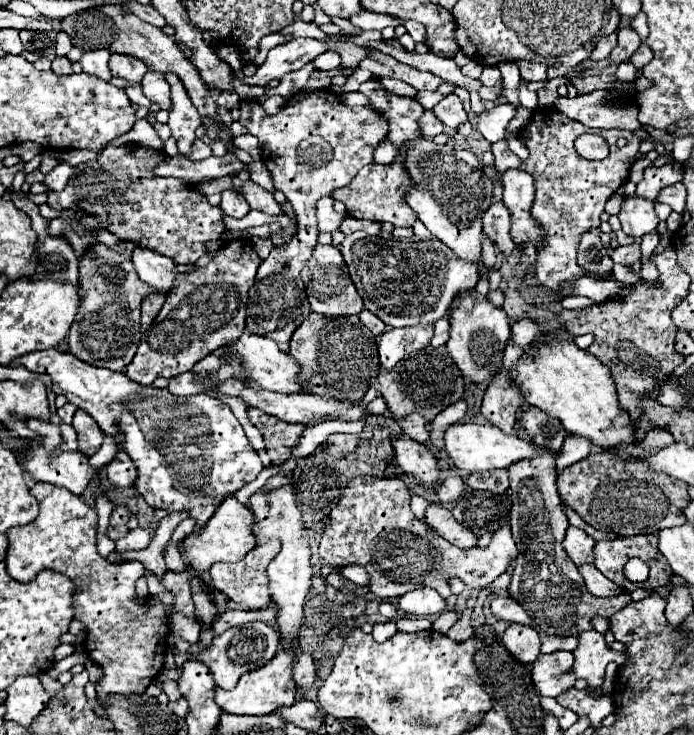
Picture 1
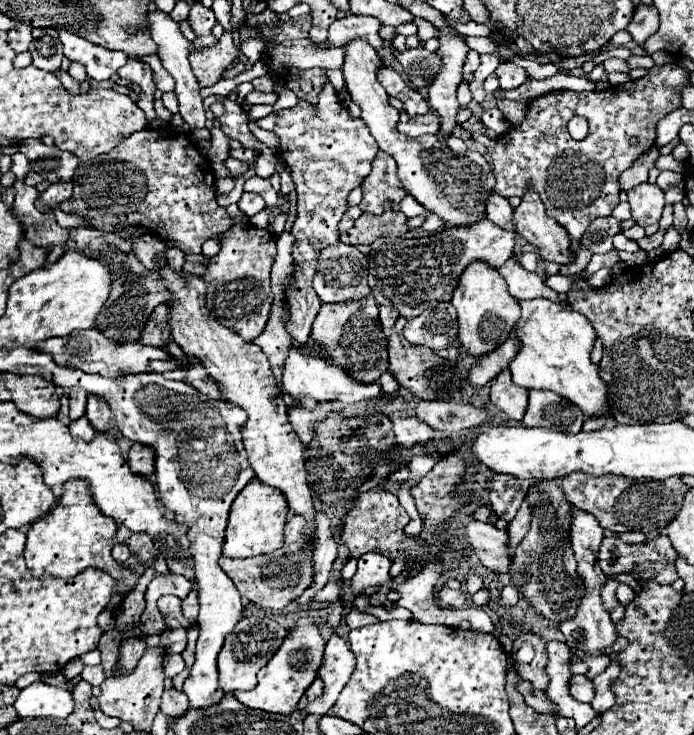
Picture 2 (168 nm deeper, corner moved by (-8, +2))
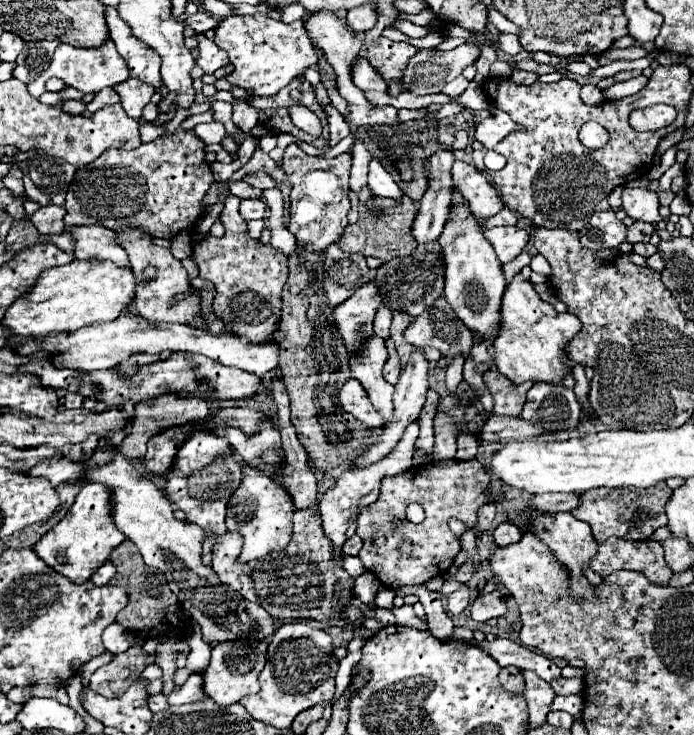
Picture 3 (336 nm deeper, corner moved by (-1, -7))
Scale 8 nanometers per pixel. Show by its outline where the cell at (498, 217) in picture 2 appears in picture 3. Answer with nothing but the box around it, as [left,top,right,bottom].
[452,160,504,220]

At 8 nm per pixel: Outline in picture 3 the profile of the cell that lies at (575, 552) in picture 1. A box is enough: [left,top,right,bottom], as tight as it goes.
[528,512,598,598]

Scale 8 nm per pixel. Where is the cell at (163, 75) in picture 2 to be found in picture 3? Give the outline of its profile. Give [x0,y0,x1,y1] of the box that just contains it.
[106,6,160,88]

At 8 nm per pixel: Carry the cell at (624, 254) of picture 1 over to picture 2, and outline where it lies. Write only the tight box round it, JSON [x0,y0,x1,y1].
[637,231,663,251]

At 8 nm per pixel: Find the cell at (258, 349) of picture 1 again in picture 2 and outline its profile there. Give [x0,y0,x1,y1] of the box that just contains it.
[281,345,381,403]

